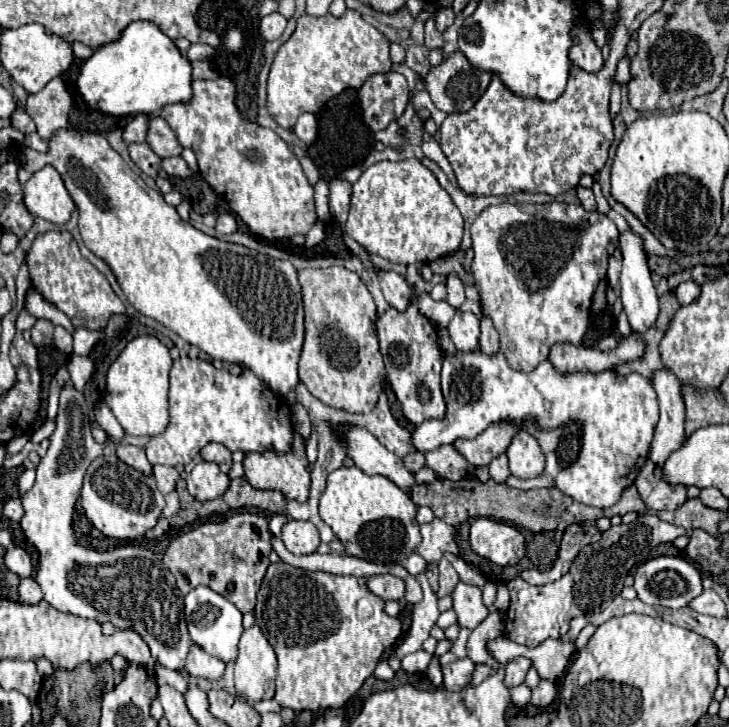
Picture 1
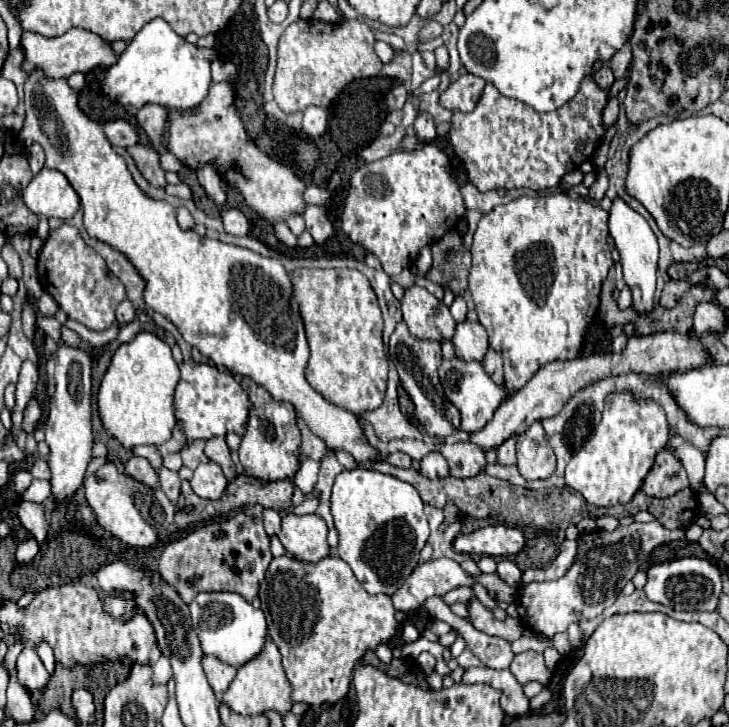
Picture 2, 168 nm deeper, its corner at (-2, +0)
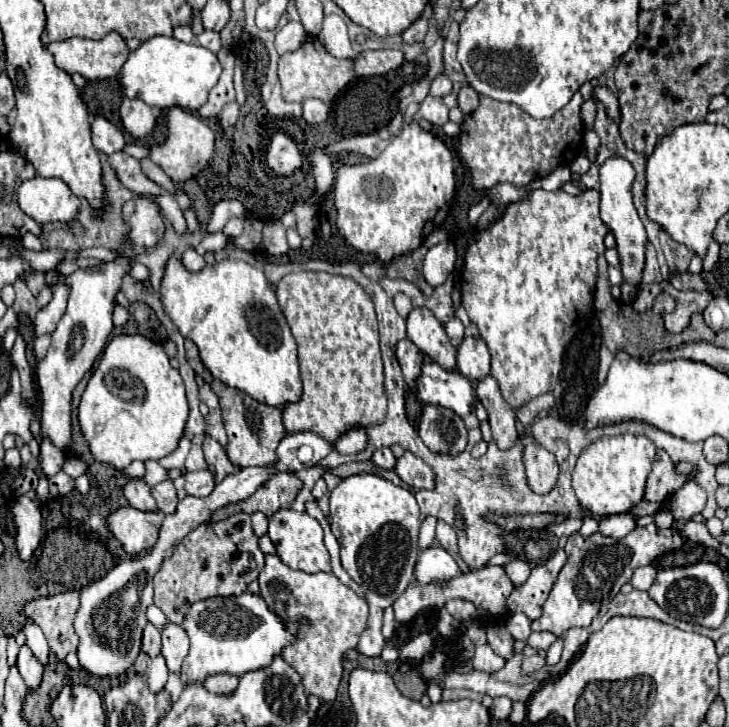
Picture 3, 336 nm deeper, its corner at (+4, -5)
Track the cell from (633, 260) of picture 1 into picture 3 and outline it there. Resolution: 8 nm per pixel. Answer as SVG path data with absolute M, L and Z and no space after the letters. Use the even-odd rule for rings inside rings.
M610 158L600 166L600 214L602 222L608 226L608 230L616 238L616 250L622 266L622 276L628 284L640 286L642 282L642 272L646 266L646 244L648 236L646 230L638 218L638 212L632 204L632 192L630 186L634 182L634 168L628 160L624 158Z

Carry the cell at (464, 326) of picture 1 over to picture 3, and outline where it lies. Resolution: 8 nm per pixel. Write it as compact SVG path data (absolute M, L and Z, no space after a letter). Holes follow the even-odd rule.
M466 336L456 352L456 370L468 380L478 382L490 372L490 354L482 338Z

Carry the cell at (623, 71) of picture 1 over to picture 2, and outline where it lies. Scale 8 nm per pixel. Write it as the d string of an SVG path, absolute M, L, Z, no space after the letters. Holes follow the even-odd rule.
M612 97L612 99L608 101L608 105L604 107L604 111L602 111L602 127L604 127L604 129L612 127L612 125L616 123L616 117L618 117L618 99Z

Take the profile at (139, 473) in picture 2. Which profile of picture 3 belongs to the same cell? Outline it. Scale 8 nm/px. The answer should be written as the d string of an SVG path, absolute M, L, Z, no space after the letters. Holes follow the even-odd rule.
M128 478L128 482L124 484L124 496L134 508L156 510L156 500L144 478Z

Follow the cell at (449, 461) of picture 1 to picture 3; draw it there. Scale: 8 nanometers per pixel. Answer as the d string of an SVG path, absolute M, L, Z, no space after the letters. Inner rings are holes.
M404 452L404 456L398 458L396 474L402 478L402 482L416 490L434 490L436 486L434 470L412 452Z

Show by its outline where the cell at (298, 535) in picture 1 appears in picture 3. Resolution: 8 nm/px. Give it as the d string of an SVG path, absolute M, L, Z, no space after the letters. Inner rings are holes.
M278 510L270 518L270 528L268 536L276 546L278 558L296 570L314 574L314 572L328 572L330 570L330 556L328 550L322 542L322 526L318 524L316 518L308 516L306 512L294 512L294 510Z

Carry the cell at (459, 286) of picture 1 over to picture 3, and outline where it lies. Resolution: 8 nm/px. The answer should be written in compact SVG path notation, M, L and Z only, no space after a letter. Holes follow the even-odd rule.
M452 316L452 318L444 324L444 328L446 328L446 334L450 336L452 344L454 344L454 346L460 344L460 340L464 338L464 324L462 324L456 316Z

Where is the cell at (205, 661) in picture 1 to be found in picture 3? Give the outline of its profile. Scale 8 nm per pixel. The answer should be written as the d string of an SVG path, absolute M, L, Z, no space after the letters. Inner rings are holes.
M214 674L204 680L204 688L216 694L228 694L236 688L236 684L238 684L238 676L232 674Z

